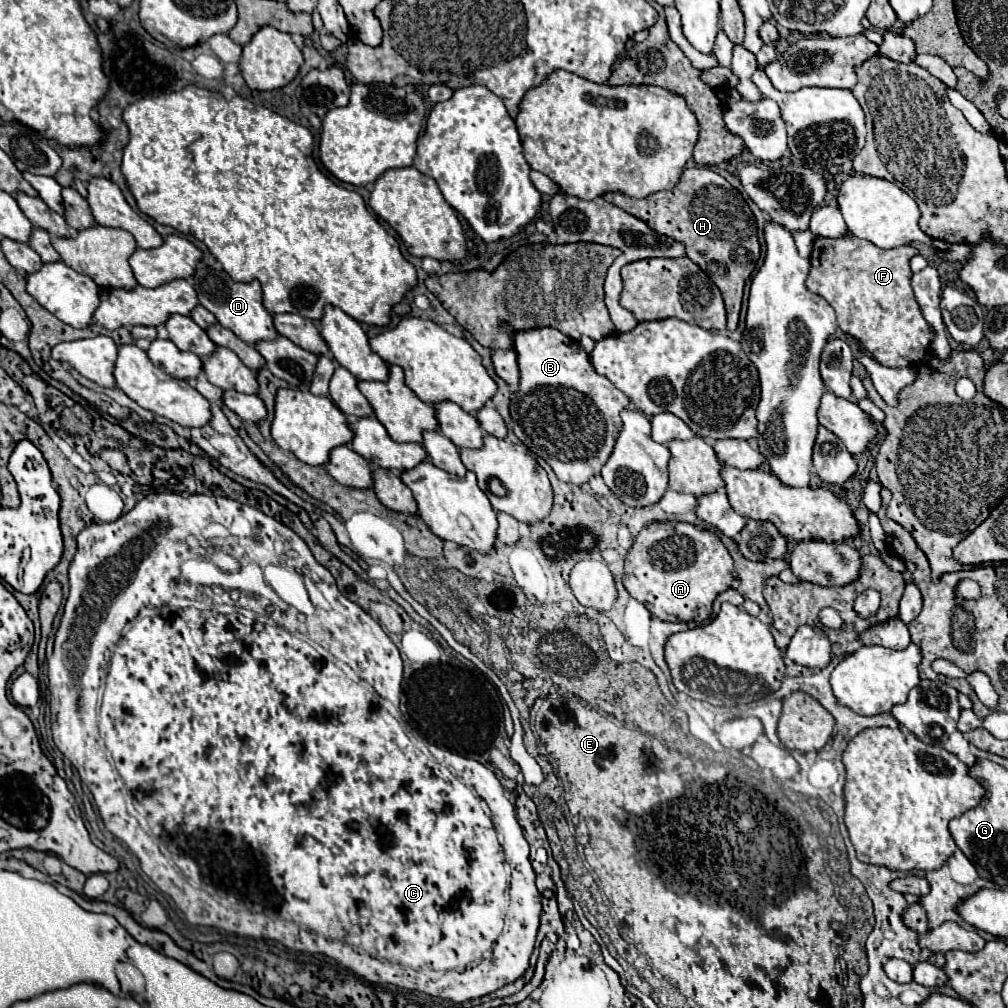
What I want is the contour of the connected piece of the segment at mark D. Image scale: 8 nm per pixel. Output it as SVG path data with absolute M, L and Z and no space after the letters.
M199 265L191 277L191 283L197 291L199 303L215 315L215 319L229 331L233 331L241 341L255 345L257 341L271 341L277 337L273 327L273 317L261 303L261 283L257 279L249 283L233 281L221 267Z

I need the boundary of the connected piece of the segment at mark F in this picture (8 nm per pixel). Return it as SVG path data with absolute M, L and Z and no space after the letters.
M857 237L815 239L807 287L821 295L837 313L839 329L857 339L881 365L911 367L921 361L935 339L935 329L925 321L911 287L909 259L917 255L911 245L879 249Z

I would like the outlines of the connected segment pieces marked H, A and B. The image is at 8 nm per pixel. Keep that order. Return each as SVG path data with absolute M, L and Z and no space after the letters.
M695 167L685 169L679 183L669 191L659 191L645 199L633 199L623 193L605 193L603 199L645 221L655 233L683 243L685 255L719 287L727 309L727 329L737 329L743 287L755 269L761 245L757 239L755 217L741 193L733 189L729 181L707 167Z
M675 521L651 523L635 537L635 543L625 557L623 585L627 593L643 603L653 617L661 621L685 621L699 625L711 615L713 599L731 585L731 555L713 531L703 531L689 523Z
M533 327L533 329L517 329L511 333L513 351L517 353L519 365L519 389L511 395L511 419L513 433L517 439L529 447L537 457L541 457L555 471L559 481L583 485L589 477L597 475L605 465L611 449L615 445L615 437L619 435L619 413L629 405L625 393L621 393L607 377L595 373L589 355L583 347L563 335L553 327Z

